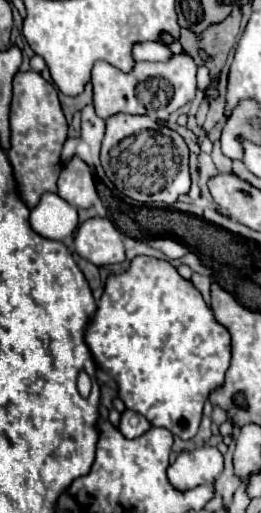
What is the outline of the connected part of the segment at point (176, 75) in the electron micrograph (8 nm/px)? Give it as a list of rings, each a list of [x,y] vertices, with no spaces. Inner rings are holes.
[[[182,51],[174,53],[164,63],[142,61],[136,63],[130,73],[122,73],[108,63],[94,63],[92,67],[92,101],[98,117],[108,119],[116,113],[134,113],[134,115],[150,115],[152,119],[166,121],[170,113],[186,105],[196,95],[196,63],[194,59]]]

